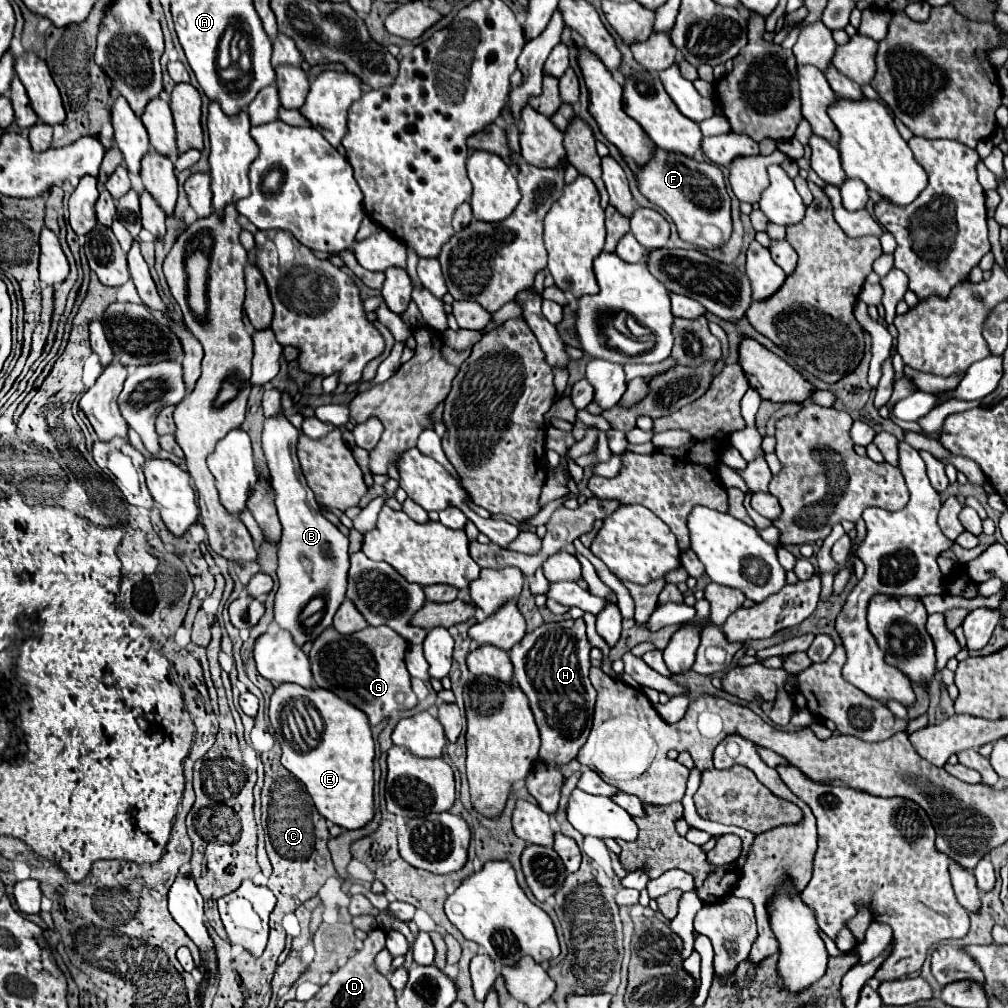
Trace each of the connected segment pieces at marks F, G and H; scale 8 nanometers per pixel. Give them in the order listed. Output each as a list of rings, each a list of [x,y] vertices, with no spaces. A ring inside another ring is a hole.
[[[656,147],[652,159],[634,177],[640,193],[672,217],[682,241],[702,249],[714,249],[730,239],[730,195],[724,185],[724,175],[716,165]]]
[[[366,627],[352,635],[340,635],[336,629],[326,629],[310,651],[312,675],[318,687],[332,691],[340,699],[364,711],[370,725],[378,725],[396,709],[412,709],[416,695],[410,687],[410,673],[404,663],[406,641],[390,627]]]
[[[570,619],[560,623],[542,623],[538,629],[526,633],[524,639],[510,651],[514,679],[530,699],[530,707],[536,717],[542,737],[540,761],[544,763],[570,763],[586,743],[596,703],[596,689],[588,679],[590,649],[584,621]]]

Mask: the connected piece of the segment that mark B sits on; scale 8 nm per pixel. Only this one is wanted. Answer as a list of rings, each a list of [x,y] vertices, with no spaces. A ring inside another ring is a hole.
[[[280,413],[280,417],[270,417],[264,421],[264,435],[262,435],[262,449],[268,461],[272,489],[276,493],[276,509],[282,523],[282,539],[278,547],[278,579],[280,587],[274,599],[274,619],[280,629],[290,631],[294,643],[302,647],[306,641],[314,641],[326,627],[332,625],[332,617],[346,595],[348,585],[348,537],[342,535],[322,513],[314,499],[314,493],[308,489],[306,479],[300,471],[300,463],[296,457],[296,441],[298,429]],[[302,557],[310,559],[312,571],[306,571],[302,565]],[[322,597],[324,599],[324,621],[320,621],[310,635],[304,633],[300,625],[300,613],[308,605],[310,599]]]

